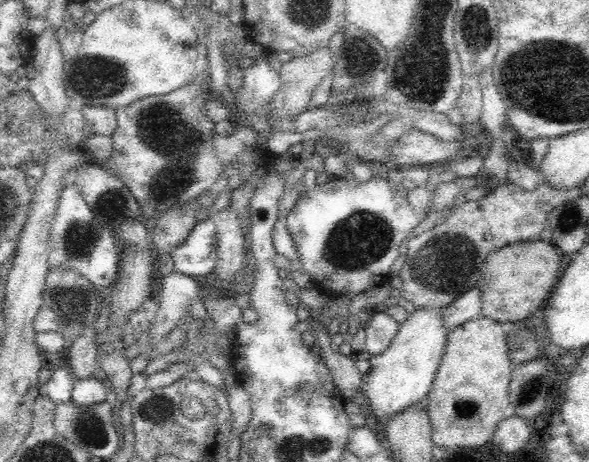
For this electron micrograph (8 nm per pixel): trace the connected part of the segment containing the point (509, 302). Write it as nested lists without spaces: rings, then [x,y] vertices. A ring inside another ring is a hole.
[[[515,242],[515,246],[503,246],[485,258],[479,290],[481,290],[481,316],[499,324],[523,322],[535,310],[539,310],[557,288],[561,254],[547,242]]]

